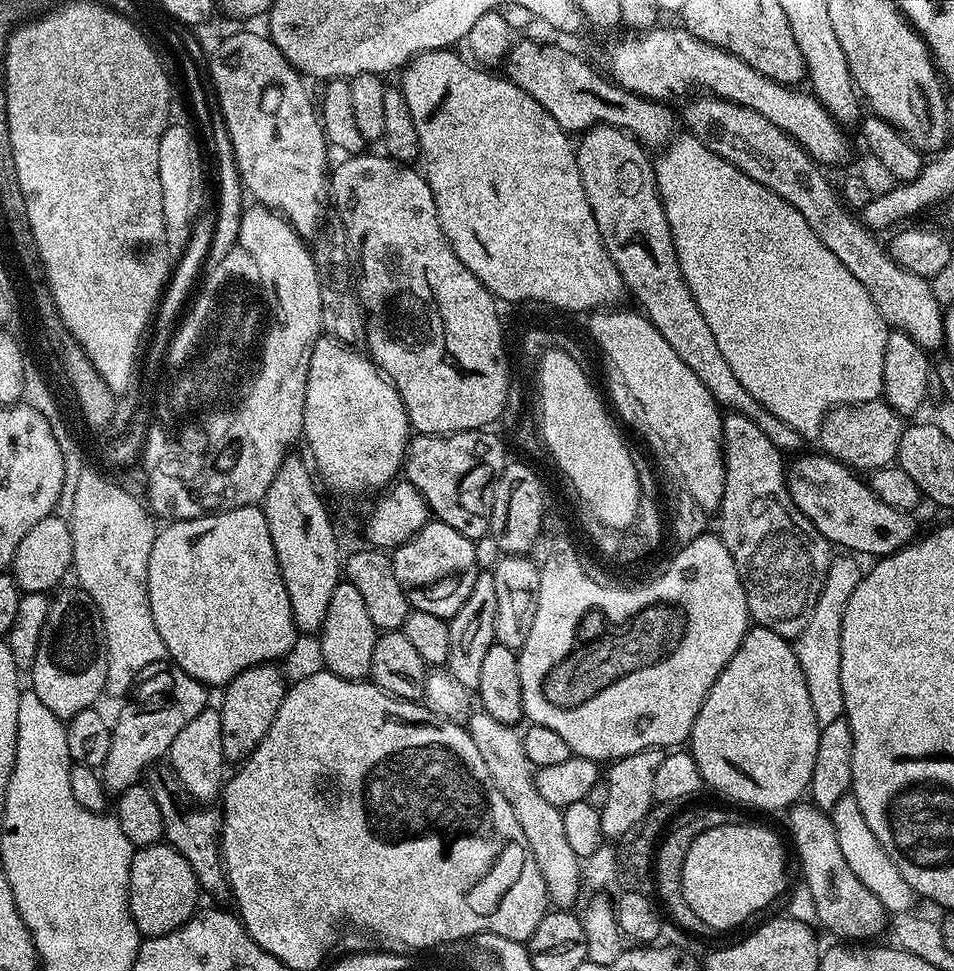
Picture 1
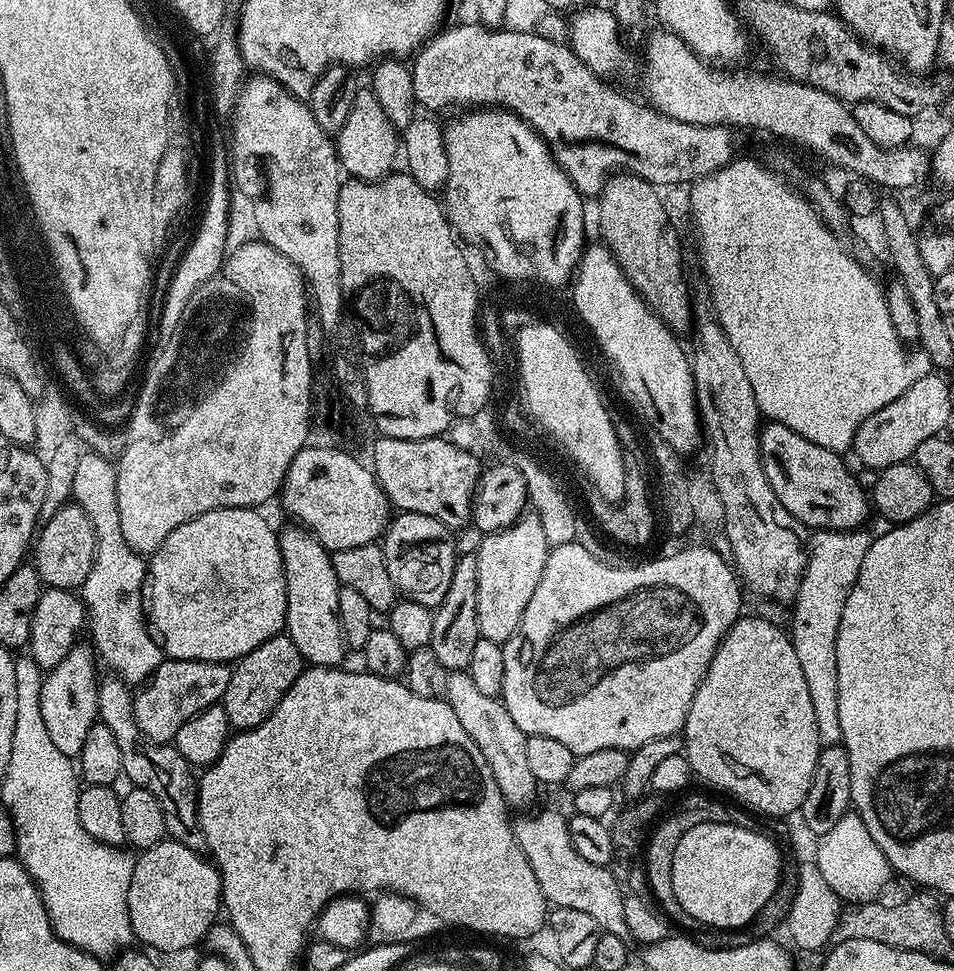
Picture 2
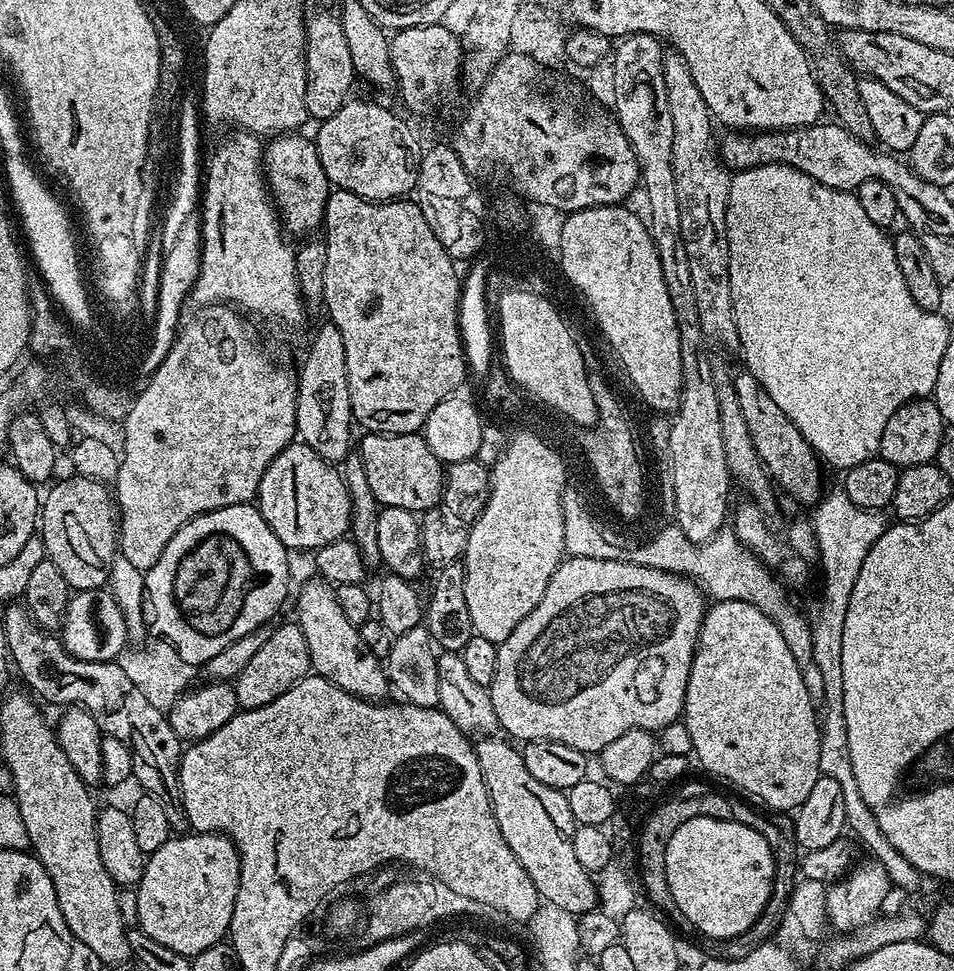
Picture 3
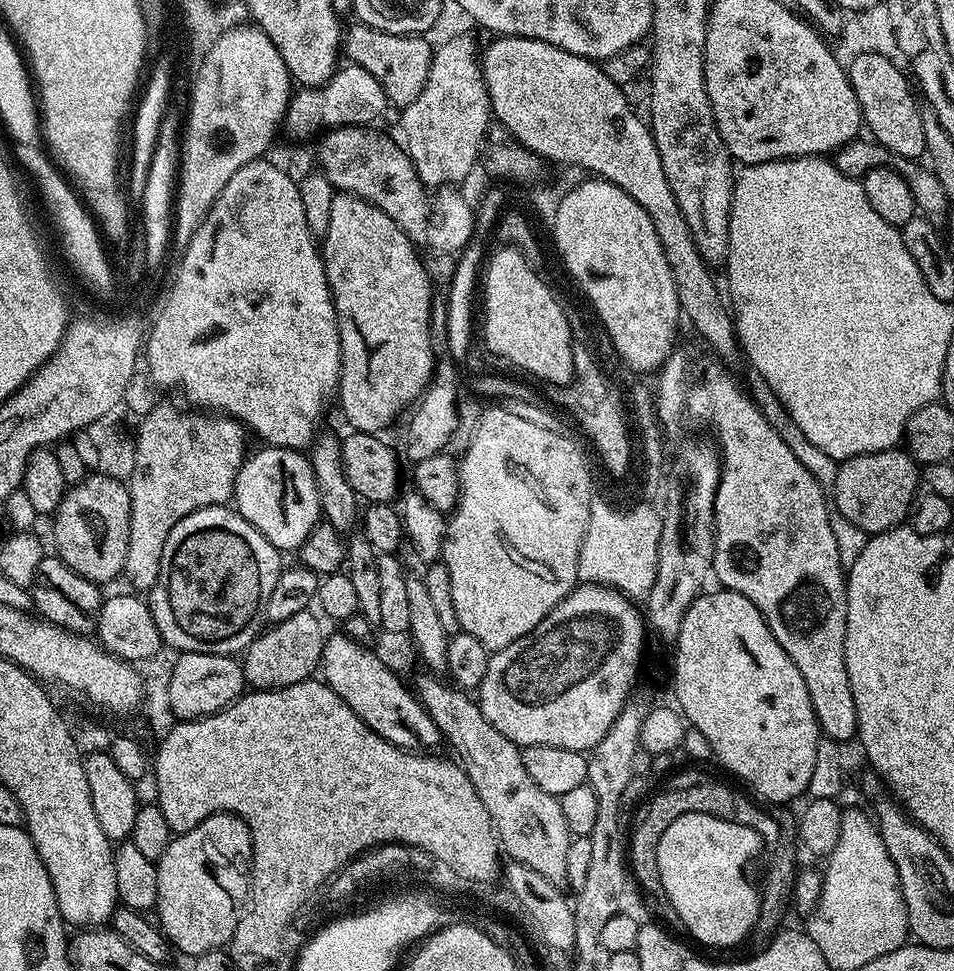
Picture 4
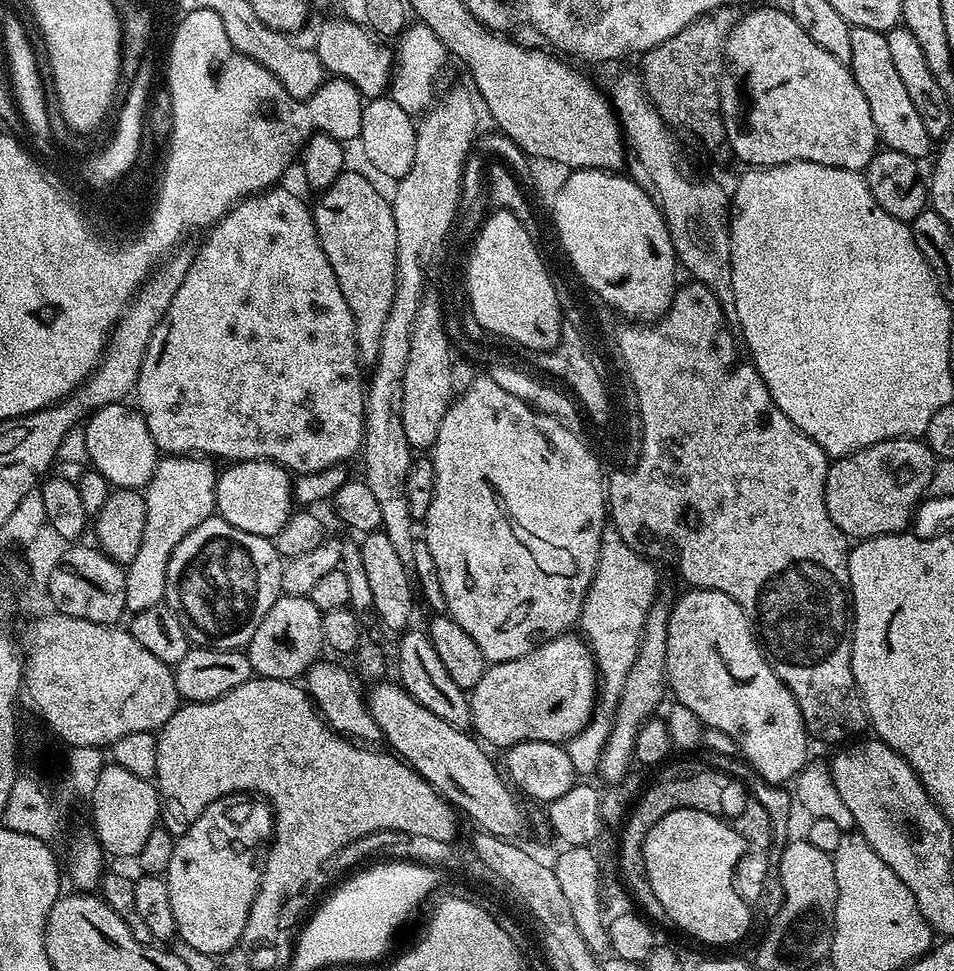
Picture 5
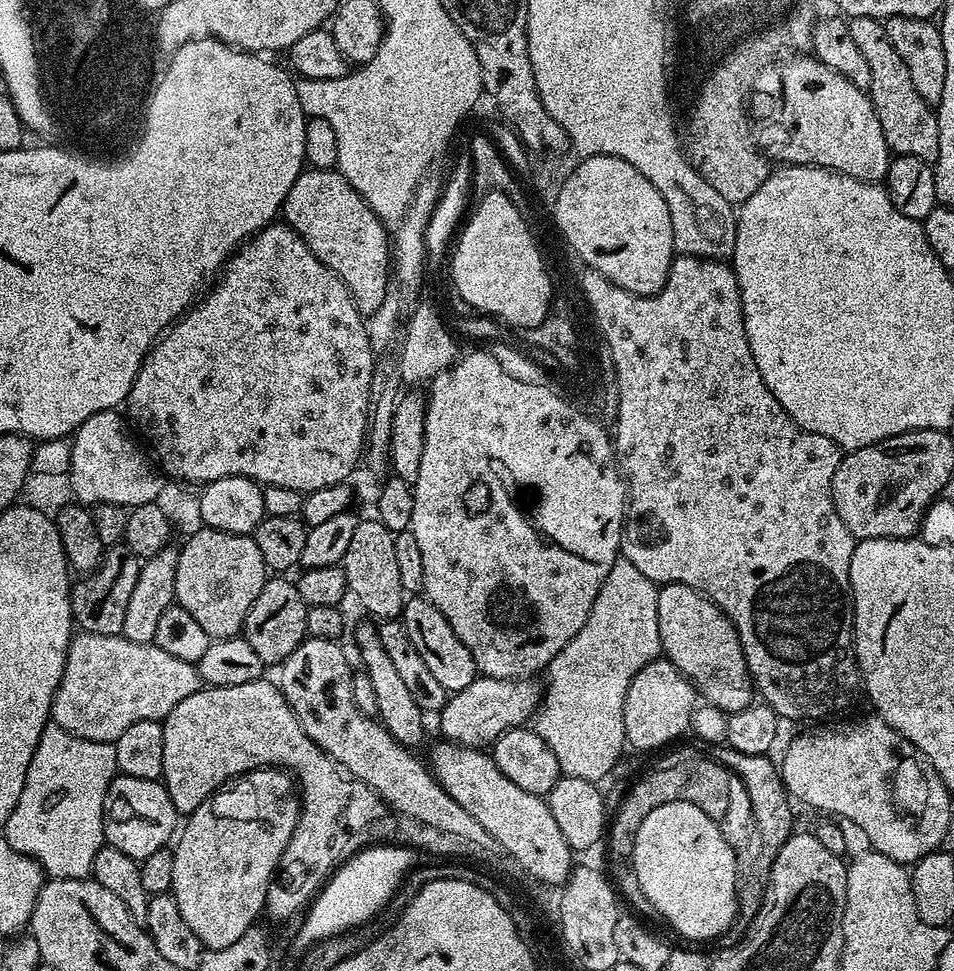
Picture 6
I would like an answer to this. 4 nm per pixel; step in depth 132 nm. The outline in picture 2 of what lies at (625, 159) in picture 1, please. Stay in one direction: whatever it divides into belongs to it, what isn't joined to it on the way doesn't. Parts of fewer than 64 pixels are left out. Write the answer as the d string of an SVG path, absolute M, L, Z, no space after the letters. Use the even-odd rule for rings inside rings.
M627 170L613 173L598 194L600 232L620 268L653 312L672 331L689 331L694 322L694 300L684 276L680 236L657 192L657 187L641 176Z

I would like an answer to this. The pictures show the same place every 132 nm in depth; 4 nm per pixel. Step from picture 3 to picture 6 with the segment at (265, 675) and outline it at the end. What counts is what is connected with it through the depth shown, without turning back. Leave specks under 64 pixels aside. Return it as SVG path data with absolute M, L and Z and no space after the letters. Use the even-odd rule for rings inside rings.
M265 579L258 598L254 598L254 606L250 606L244 619L242 629L244 640L250 642L254 654L258 654L258 658L266 666L272 664L279 666L286 658L290 658L290 654L294 654L294 650L298 650L298 646L308 636L306 630L308 610L308 605L302 602L302 594L298 594L296 585L291 579Z

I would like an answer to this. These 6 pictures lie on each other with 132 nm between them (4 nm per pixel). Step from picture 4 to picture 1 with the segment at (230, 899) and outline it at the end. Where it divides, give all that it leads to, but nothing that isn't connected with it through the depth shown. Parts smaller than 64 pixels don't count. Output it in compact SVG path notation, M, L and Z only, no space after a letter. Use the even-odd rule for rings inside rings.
M161 842L145 848L136 848L133 851L130 882L128 883L128 905L141 937L170 934L170 930L181 928L190 917L196 915L198 911L196 903L199 902L200 896L202 897L202 889L196 880L194 870L190 866L190 862L186 862L186 858L182 858L182 854L177 848L167 842Z

